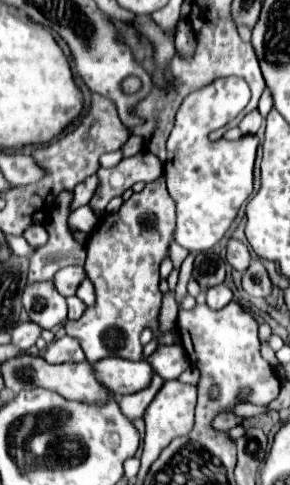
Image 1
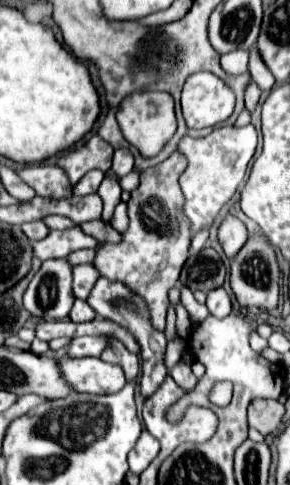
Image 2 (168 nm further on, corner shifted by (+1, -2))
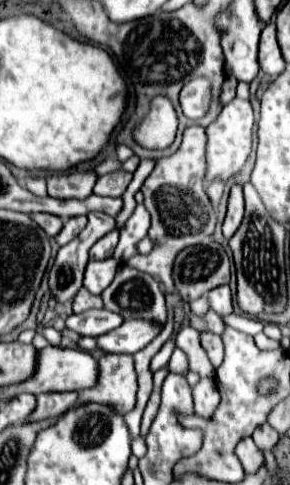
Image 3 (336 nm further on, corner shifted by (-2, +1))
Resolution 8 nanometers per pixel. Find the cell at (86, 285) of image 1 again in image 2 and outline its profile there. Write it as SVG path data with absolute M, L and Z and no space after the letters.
M99 278L97 284L93 286L93 292L89 294L87 302L101 318L109 318L109 320L117 322L119 326L127 328L129 332L133 332L133 338L137 340L137 344L141 348L141 394L143 394L143 398L149 398L161 386L161 382L167 374L167 368L163 362L167 340L165 340L165 334L151 324L151 314L149 314L145 300L139 294L135 294L133 290L129 290L123 282Z

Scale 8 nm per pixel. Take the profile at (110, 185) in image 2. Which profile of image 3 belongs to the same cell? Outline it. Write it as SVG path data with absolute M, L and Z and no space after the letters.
M90 213L86 229L68 245L60 247L54 265L48 271L48 289L56 303L66 303L76 297L82 287L82 275L88 263L90 247L114 229L114 217L108 217L106 213Z

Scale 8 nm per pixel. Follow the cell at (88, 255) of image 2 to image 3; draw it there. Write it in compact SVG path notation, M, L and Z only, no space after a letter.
M112 231L104 235L104 239L96 241L94 247L90 249L90 259L108 259L114 253L114 247L118 243L118 231Z

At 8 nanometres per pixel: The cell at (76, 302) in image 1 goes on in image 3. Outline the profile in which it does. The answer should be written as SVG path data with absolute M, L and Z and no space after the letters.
M84 287L74 297L74 313L82 313L88 309L100 309L100 307L102 307L102 299L96 295L90 295Z

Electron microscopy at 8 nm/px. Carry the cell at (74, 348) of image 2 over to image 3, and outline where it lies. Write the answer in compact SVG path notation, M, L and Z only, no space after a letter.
M132 319L132 321L124 321L118 329L96 337L96 345L104 353L134 355L136 351L144 349L158 333L160 333L158 325L142 319Z

